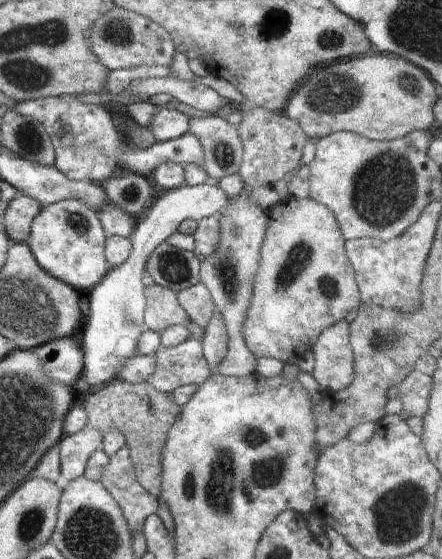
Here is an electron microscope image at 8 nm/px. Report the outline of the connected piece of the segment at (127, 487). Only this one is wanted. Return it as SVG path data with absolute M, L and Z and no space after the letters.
M110 429L108 433L104 433L103 446L100 450L92 453L84 471L84 476L87 479L100 482L104 489L112 495L128 523L128 529L132 536L142 530L150 515L158 513L160 505L159 499L140 485L135 471L134 463L130 457L130 447L125 444L125 436L118 429Z

